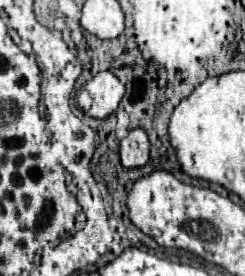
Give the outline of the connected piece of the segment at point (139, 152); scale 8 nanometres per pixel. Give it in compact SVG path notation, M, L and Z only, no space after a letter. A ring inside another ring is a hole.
M136 128L120 142L120 160L124 168L138 168L150 160L150 144L144 130Z

